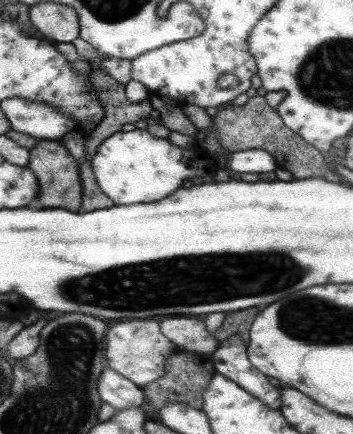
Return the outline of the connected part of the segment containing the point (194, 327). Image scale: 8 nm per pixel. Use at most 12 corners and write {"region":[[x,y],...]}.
{"region":[[200,318],[158,326],[177,349],[209,357],[218,346]]}

